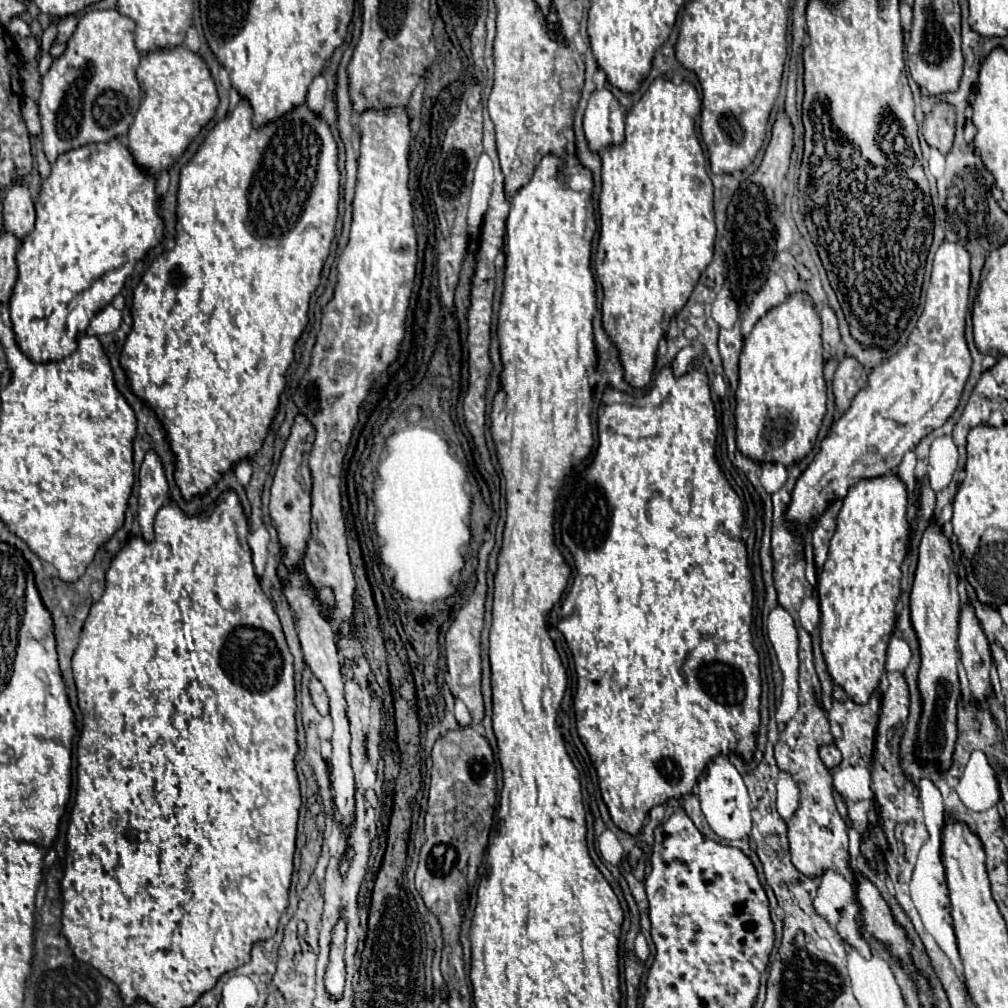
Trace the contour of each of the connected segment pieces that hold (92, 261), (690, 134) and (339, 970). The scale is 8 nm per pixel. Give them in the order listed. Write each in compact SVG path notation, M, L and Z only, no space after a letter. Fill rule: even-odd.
M113 138L107 144L99 142L73 148L55 160L35 202L35 230L17 250L19 278L9 306L19 348L33 362L61 360L77 350L77 342L85 334L91 318L111 304L135 264L163 240L165 220L157 210L157 202L157 178L135 162L121 138Z
M655 78L653 84L647 88L647 92L631 106L625 120L625 140L621 144L611 144L601 152L602 173L601 173L601 196L599 196L599 223L600 234L597 251L595 254L595 270L599 276L599 282L603 286L605 298L603 298L603 326L609 334L609 338L615 342L615 346L621 352L621 362L625 368L625 380L635 388L645 388L651 382L653 366L655 366L655 354L661 336L667 332L667 322L671 316L675 316L685 302L689 300L701 272L707 268L707 264L713 258L713 240L715 240L715 220L713 220L713 184L707 176L705 166L705 154L701 150L699 138L695 134L695 114L701 110L701 100L691 82L673 84L669 78Z
M341 920L335 928L333 946L331 946L331 960L327 964L327 974L325 974L325 988L331 996L341 996L343 984L345 984L343 942L345 942L345 920Z

